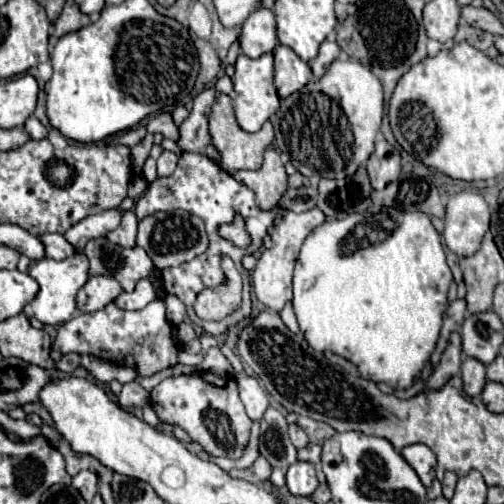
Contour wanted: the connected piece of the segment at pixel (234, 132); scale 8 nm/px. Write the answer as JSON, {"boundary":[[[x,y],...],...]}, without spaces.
{"boundary":[[[219,94],[215,104],[213,104],[213,110],[211,110],[211,116],[209,116],[209,132],[211,132],[211,144],[219,150],[219,166],[223,170],[227,170],[229,174],[235,174],[243,168],[247,170],[257,170],[263,162],[263,152],[265,148],[273,142],[273,126],[271,122],[265,122],[263,128],[255,134],[249,134],[245,130],[239,128],[237,120],[235,120],[235,114],[233,114],[233,104],[231,104],[231,98],[227,94]]]}

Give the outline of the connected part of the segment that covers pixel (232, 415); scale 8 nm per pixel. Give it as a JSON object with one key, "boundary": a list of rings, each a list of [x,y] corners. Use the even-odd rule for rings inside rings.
{"boundary":[[[211,372],[181,374],[165,378],[159,386],[151,390],[151,406],[159,420],[179,424],[205,452],[213,456],[239,458],[251,430],[251,418],[239,400],[239,386],[233,376],[215,376]]]}

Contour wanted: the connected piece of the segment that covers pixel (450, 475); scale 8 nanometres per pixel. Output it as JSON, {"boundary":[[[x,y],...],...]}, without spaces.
{"boundary":[[[445,472],[445,478],[443,478],[441,484],[443,484],[443,496],[451,498],[453,490],[455,490],[455,484],[457,484],[457,474],[455,472]]]}

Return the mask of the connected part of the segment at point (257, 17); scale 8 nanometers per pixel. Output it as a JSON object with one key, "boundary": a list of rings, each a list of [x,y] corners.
{"boundary":[[[257,8],[243,24],[239,44],[245,56],[259,58],[267,52],[273,52],[277,44],[275,36],[275,16],[267,8]]]}

